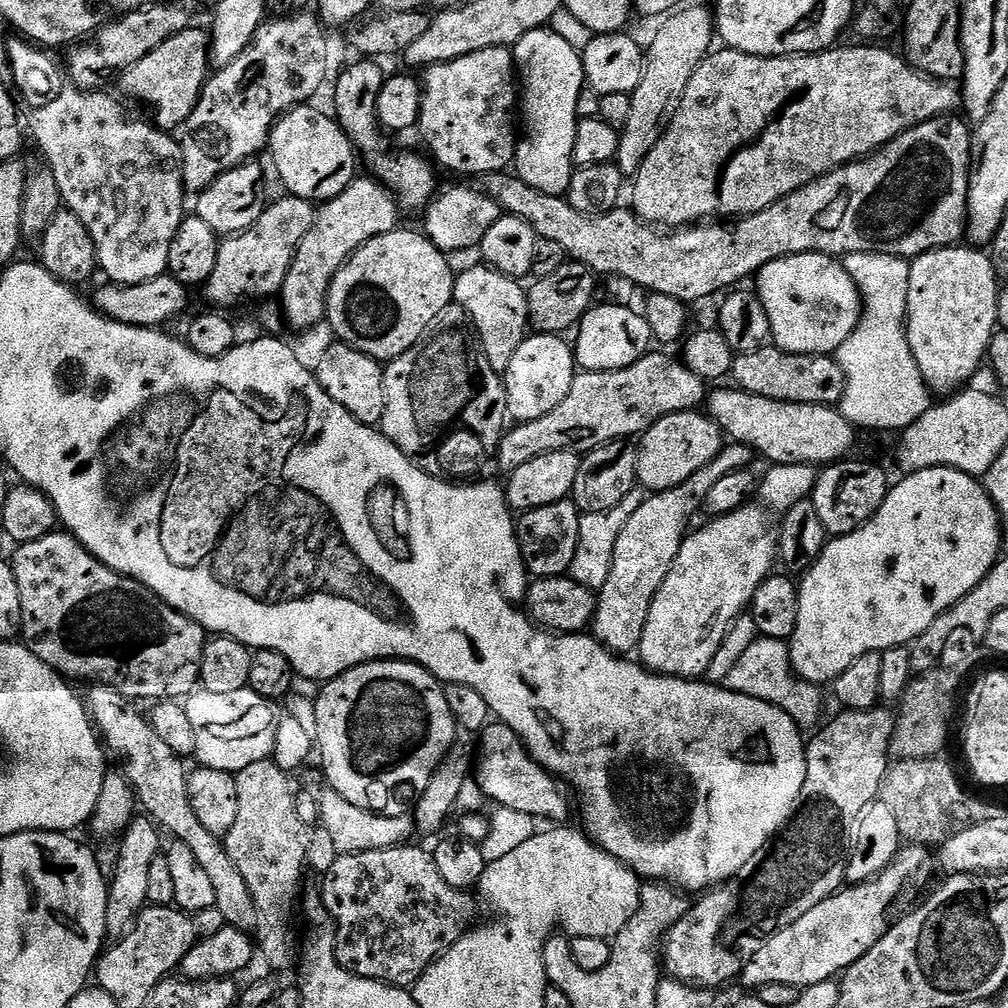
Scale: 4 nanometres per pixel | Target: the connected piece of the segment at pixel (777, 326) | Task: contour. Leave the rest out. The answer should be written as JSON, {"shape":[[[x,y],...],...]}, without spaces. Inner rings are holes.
{"shape":[[[803,252],[783,256],[761,268],[754,277],[754,291],[770,318],[771,343],[790,354],[831,356],[850,338],[860,321],[860,292],[835,256]]]}

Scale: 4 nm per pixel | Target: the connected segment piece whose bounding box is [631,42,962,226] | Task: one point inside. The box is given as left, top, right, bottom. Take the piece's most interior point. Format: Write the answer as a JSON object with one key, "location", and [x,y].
{"location":[750,130]}

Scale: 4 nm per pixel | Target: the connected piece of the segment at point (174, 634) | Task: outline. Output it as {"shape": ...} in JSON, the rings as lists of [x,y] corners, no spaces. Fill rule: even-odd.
{"shape":[[[67,531],[51,532],[50,535],[44,536],[40,540],[19,545],[15,551],[16,557],[11,557],[10,563],[14,574],[18,578],[18,594],[22,598],[22,640],[39,660],[46,662],[46,666],[50,666],[61,676],[71,678],[73,681],[92,680],[90,682],[112,688],[132,702],[139,702],[138,700],[150,700],[149,702],[179,701],[181,698],[187,698],[197,691],[200,684],[200,663],[206,643],[206,633],[201,624],[194,622],[190,617],[178,611],[177,608],[170,607],[166,601],[158,598],[150,591],[145,584],[140,584],[133,580],[131,576],[123,576],[120,572],[115,572],[110,566],[106,566],[100,561],[98,557],[90,555],[76,541],[75,536]]]}

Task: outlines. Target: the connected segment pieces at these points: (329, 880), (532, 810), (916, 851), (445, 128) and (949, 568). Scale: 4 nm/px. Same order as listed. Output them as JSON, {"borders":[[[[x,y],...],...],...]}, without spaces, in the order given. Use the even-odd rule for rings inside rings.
{"borders":[[[[412,847],[370,850],[357,856],[337,855],[334,866],[322,876],[324,905],[336,923],[338,962],[362,980],[379,980],[394,988],[415,986],[425,970],[477,923],[473,893],[447,884],[438,874],[436,857],[429,849],[427,852],[424,848]]],[[[499,722],[489,723],[478,740],[478,759],[474,764],[474,779],[485,797],[504,810],[530,815],[537,821],[564,822],[568,816],[568,796],[563,792],[561,781],[546,771],[524,749],[524,743],[510,726]]],[[[919,844],[901,847],[892,864],[883,868],[873,880],[841,888],[826,898],[826,902],[818,902],[810,914],[802,914],[798,922],[768,937],[744,966],[742,981],[745,986],[753,990],[766,986],[794,986],[803,990],[839,977],[888,933],[888,911],[904,895],[912,896],[919,888],[927,886],[932,876],[932,860],[934,864],[933,853],[931,856],[928,852],[931,851]]],[[[511,47],[478,50],[474,54],[466,54],[462,58],[451,60],[445,64],[434,64],[423,73],[418,130],[424,133],[424,140],[428,143],[429,148],[427,151],[434,157],[437,165],[445,164],[446,167],[453,168],[454,171],[461,172],[464,176],[477,176],[477,178],[483,178],[487,176],[489,172],[505,171],[516,159],[516,148],[518,143],[518,126],[516,130],[516,120],[518,124],[518,69]]],[[[928,468],[912,475],[905,475],[897,484],[895,481],[889,487],[888,497],[884,499],[882,506],[874,514],[874,518],[870,518],[870,522],[866,522],[850,534],[829,539],[820,557],[813,560],[808,566],[808,571],[803,573],[798,584],[800,590],[798,626],[790,641],[793,672],[800,679],[807,680],[809,684],[831,685],[846,670],[850,670],[850,666],[854,666],[854,662],[858,662],[862,654],[882,653],[888,648],[903,648],[911,645],[912,641],[917,640],[927,630],[930,622],[937,620],[944,612],[949,612],[958,601],[966,598],[966,594],[970,594],[970,590],[974,590],[974,586],[978,586],[978,582],[982,582],[982,578],[986,578],[986,574],[1002,556],[1000,535],[1002,535],[1000,513],[996,510],[996,503],[988,497],[988,491],[977,477],[968,476],[952,468]]]]}

